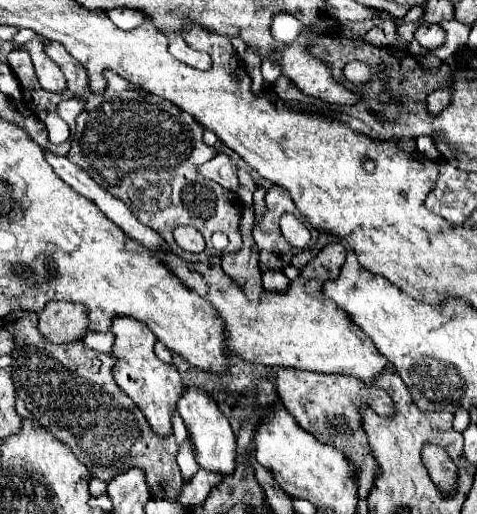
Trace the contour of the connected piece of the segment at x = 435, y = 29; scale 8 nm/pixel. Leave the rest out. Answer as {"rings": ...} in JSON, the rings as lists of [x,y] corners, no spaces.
{"rings":[[[423,24],[415,32],[415,40],[425,48],[425,50],[437,50],[445,44],[445,30],[439,24]]]}

